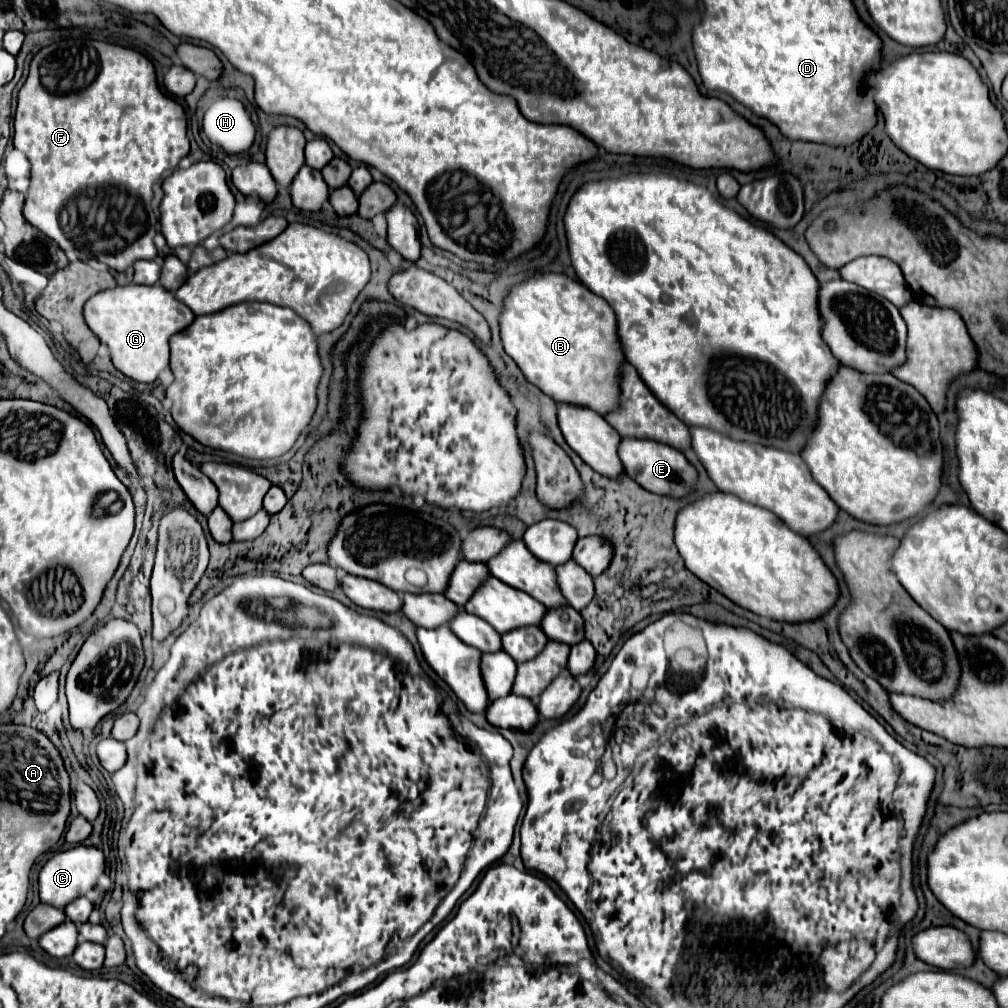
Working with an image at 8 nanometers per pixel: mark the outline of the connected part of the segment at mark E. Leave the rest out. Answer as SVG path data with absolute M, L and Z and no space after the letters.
M622 437L618 445L618 457L624 465L624 471L630 479L652 493L672 493L672 497L682 497L692 491L696 483L696 469L686 461L686 457L664 443L652 439L636 439L636 437Z

